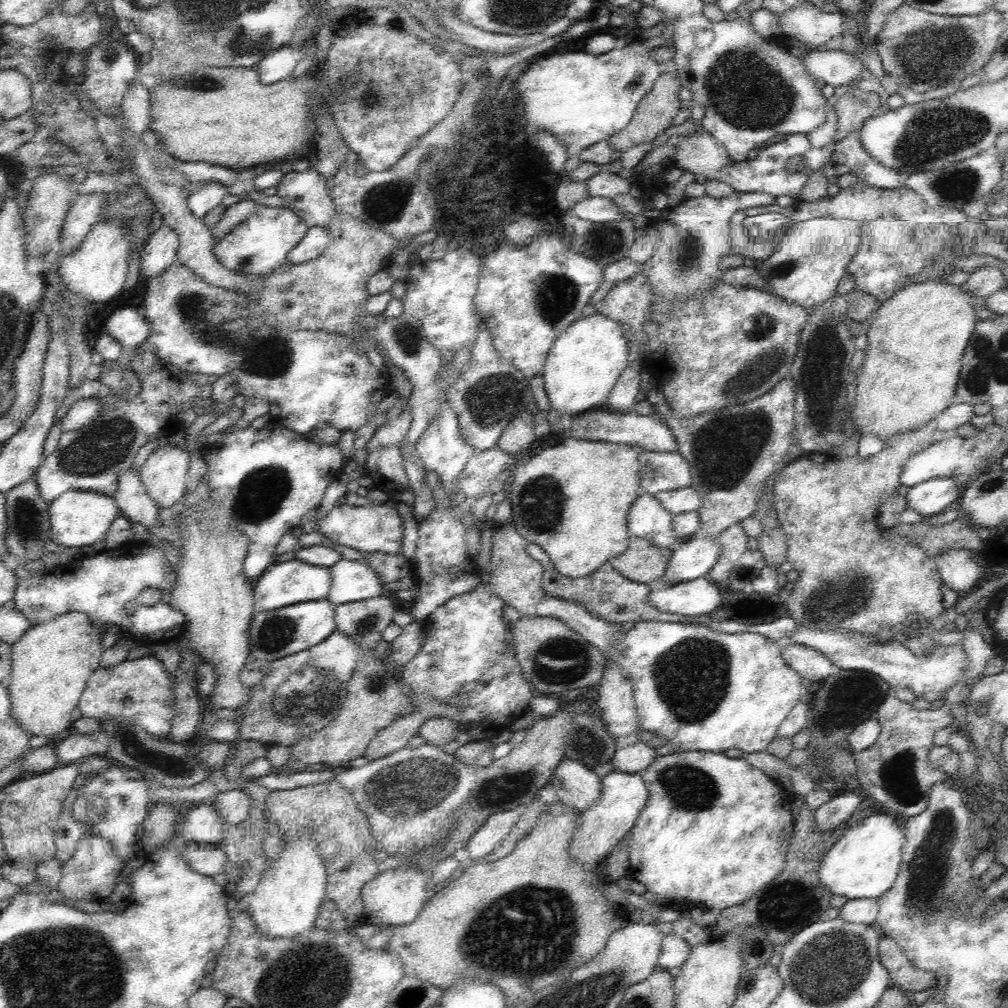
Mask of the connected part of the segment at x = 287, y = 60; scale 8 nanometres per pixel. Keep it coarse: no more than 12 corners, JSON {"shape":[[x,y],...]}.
{"shape":[[289,45],[256,64],[260,82],[288,80],[302,57]]}

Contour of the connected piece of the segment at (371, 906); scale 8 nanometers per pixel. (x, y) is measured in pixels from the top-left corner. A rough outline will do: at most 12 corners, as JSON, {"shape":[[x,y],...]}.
{"shape":[[386,870],[361,890],[359,922],[391,927],[424,909],[429,875]]}

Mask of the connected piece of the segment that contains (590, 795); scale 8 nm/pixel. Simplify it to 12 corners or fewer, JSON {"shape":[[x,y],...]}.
{"shape":[[562,758],[551,778],[557,799],[588,810],[601,779],[582,762]]}

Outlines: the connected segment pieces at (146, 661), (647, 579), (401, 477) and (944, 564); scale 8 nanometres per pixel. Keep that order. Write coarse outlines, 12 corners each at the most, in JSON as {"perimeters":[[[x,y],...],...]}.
{"perimeters":[[[157,658],[98,667],[78,708],[166,738],[173,679]],[[629,537],[610,562],[627,579],[661,579],[673,548]],[[399,445],[368,451],[373,488],[410,488]],[[969,550],[936,558],[945,588],[975,589],[980,565]]]}

